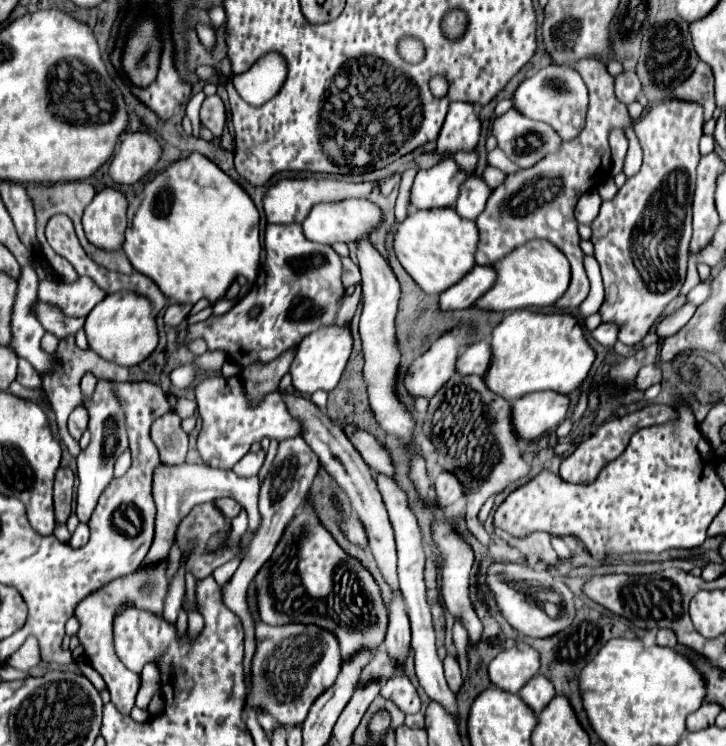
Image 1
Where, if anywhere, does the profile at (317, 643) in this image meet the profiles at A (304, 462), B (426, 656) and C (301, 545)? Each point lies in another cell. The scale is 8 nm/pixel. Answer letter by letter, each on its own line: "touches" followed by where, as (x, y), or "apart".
A: touches (254, 648)
B: apart
C: touches (307, 623)

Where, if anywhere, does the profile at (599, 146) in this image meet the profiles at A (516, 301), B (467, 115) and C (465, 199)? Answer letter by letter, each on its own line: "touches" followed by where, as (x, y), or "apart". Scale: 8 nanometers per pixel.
A: touches (557, 249)
B: apart
C: touches (484, 205)

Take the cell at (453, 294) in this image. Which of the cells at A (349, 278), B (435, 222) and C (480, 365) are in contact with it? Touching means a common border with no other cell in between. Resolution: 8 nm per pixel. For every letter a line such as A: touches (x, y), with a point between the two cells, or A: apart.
A: apart
B: touches (457, 281)
C: apart

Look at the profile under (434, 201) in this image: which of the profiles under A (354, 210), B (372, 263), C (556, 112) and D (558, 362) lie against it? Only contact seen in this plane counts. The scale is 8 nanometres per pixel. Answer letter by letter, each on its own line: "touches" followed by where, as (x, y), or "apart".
A: apart
B: apart
C: apart
D: apart

